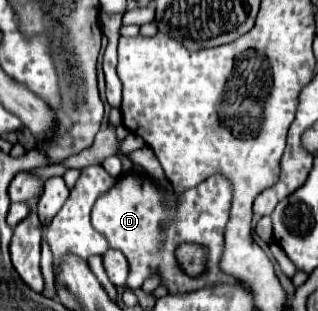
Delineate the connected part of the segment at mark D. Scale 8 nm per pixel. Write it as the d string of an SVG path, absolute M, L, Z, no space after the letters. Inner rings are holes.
M132 171L124 177L118 177L116 183L98 197L92 209L92 227L108 241L112 249L118 249L126 255L130 265L126 287L132 291L140 289L150 275L160 275L160 281L168 293L190 293L216 283L234 283L236 277L220 269L224 251L222 231L230 217L230 195L230 181L220 175L208 177L204 183L184 191L182 195L164 195L148 173ZM180 243L198 243L210 247L210 271L206 275L194 279L178 267L174 249Z

